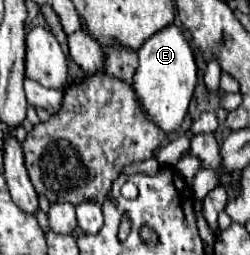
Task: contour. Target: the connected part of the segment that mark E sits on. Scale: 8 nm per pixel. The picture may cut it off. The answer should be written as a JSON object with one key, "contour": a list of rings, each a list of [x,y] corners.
{"contour":[[[175,24],[165,26],[163,30],[155,32],[141,48],[139,48],[139,68],[135,72],[135,92],[143,104],[143,110],[163,128],[165,132],[175,132],[189,108],[197,86],[197,64],[189,40],[185,38],[183,30]]]}

